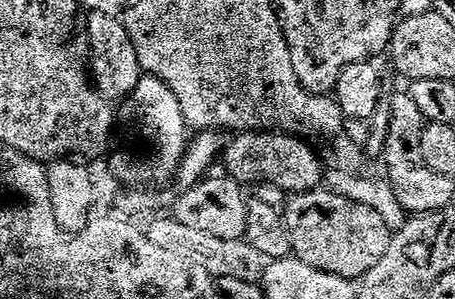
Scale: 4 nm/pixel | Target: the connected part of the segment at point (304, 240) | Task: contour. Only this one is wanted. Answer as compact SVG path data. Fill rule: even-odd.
M329 190L297 194L292 200L289 212L287 208L287 223L293 234L293 256L304 267L357 282L387 254L391 231L370 206L334 196Z

